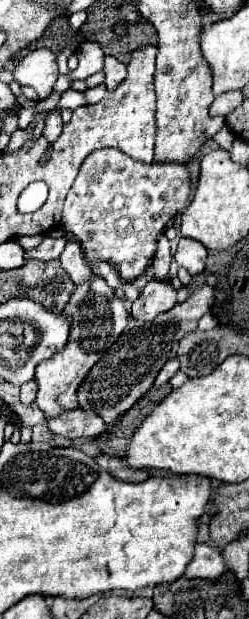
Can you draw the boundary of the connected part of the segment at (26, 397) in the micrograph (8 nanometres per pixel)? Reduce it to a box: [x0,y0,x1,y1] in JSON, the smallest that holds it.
[20,380,38,406]

